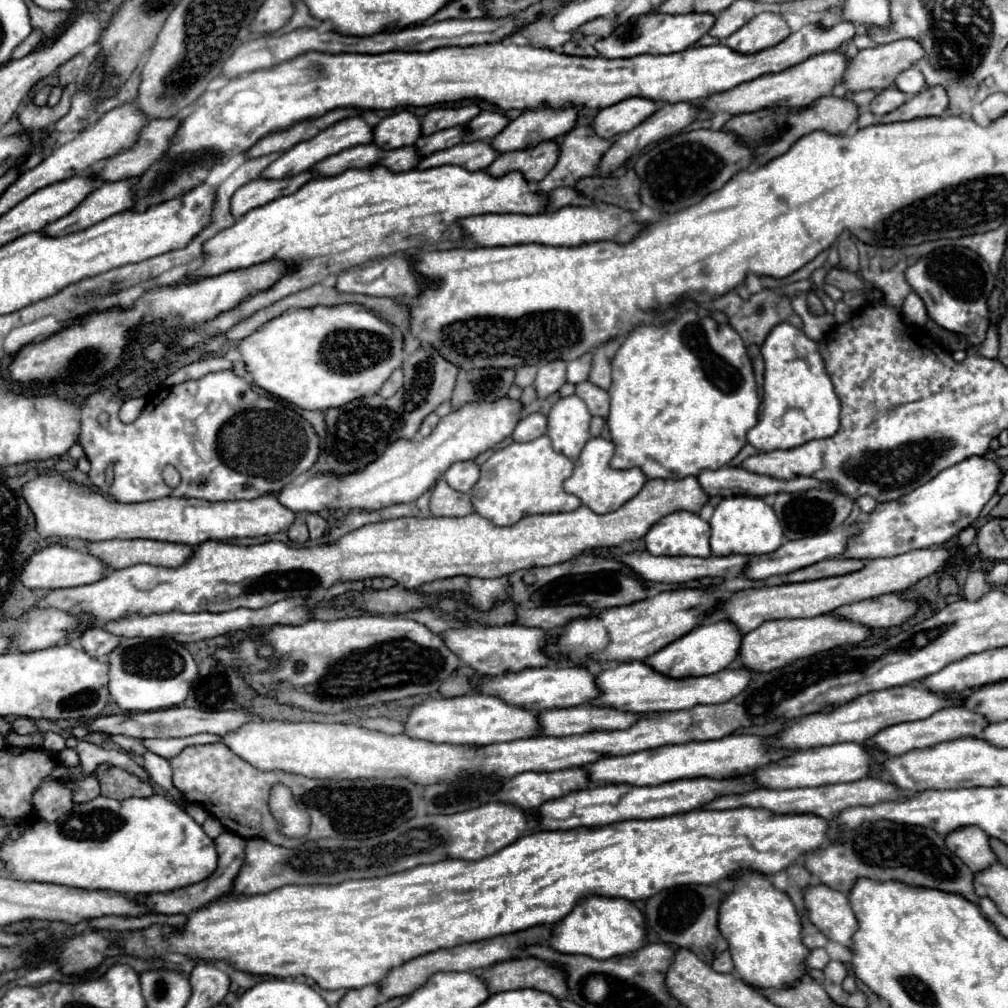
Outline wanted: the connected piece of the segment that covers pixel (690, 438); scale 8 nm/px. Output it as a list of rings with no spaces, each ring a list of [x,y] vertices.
[[[686,310],[678,314],[676,320],[668,324],[642,324],[634,332],[630,332],[622,346],[618,348],[614,360],[612,360],[612,386],[608,390],[610,394],[610,414],[606,418],[610,428],[610,438],[616,446],[616,454],[610,462],[616,470],[630,470],[640,468],[646,478],[660,478],[660,480],[682,480],[686,476],[698,476],[702,470],[718,470],[726,466],[746,444],[746,432],[756,426],[758,422],[758,394],[756,394],[756,380],[752,372],[752,362],[746,354],[746,346],[736,330],[728,324],[720,324],[714,318],[700,318],[694,310]]]

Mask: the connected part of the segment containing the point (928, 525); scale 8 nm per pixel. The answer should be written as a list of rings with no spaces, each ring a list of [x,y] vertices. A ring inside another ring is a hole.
[[[972,456],[948,470],[942,470],[932,482],[920,486],[912,494],[900,498],[900,502],[880,504],[866,522],[860,524],[860,538],[852,538],[848,554],[844,558],[880,558],[880,556],[898,556],[916,548],[930,548],[944,544],[960,534],[964,528],[974,524],[988,504],[992,494],[996,494],[998,484],[1002,482],[1002,468],[996,460],[984,456]]]

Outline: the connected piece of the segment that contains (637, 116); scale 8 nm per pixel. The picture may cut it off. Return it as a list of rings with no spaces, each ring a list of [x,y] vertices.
[[[632,96],[614,106],[602,108],[594,118],[594,130],[600,138],[614,138],[630,132],[658,110],[658,104],[648,98]]]

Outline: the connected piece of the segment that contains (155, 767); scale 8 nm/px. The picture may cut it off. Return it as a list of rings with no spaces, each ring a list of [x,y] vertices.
[[[146,752],[144,754],[144,768],[146,772],[150,774],[150,780],[154,784],[158,784],[160,788],[164,788],[164,792],[172,794],[174,800],[178,800],[178,790],[172,786],[172,768],[170,768],[170,762],[154,752]]]

